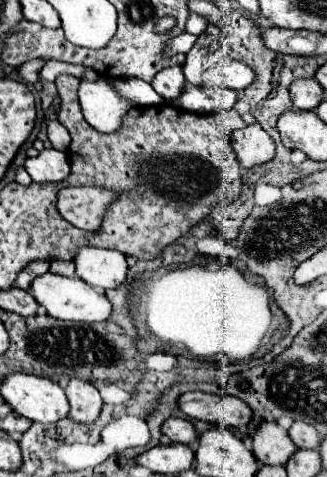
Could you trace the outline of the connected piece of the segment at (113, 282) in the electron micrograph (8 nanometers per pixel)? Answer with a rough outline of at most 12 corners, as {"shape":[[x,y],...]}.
{"shape":[[83,245],[77,277],[99,289],[125,281],[127,261],[113,249]]}

